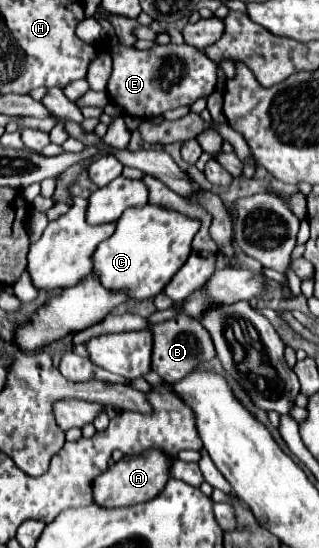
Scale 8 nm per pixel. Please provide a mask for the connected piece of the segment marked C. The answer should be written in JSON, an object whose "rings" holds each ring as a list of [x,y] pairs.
{"rings":[[[145,204],[141,208],[127,208],[117,220],[115,234],[103,240],[93,258],[93,272],[103,288],[123,292],[129,300],[155,298],[173,274],[185,264],[191,252],[191,240],[199,230],[199,222],[179,212]]]}

